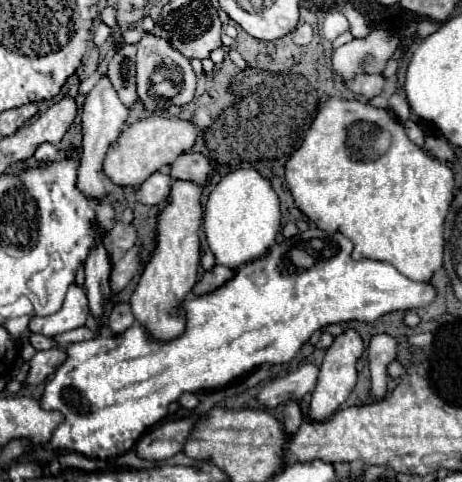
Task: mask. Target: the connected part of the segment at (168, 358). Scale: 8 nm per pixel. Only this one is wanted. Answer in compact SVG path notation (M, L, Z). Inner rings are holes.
M309 227L307 231L287 239L287 243L283 241L273 245L261 259L239 267L235 277L217 291L185 299L183 309L187 313L187 329L181 337L169 343L153 341L137 323L117 337L101 333L91 341L71 343L67 347L69 359L55 371L39 399L43 409L59 411L65 419L41 447L53 451L75 451L95 459L119 457L131 451L135 441L167 415L169 403L177 401L181 393L223 389L263 363L287 363L315 331L327 325L349 321L369 323L385 313L427 307L435 301L437 291L431 281L411 281L391 263L369 259L355 261L351 251L353 243L345 235Z

